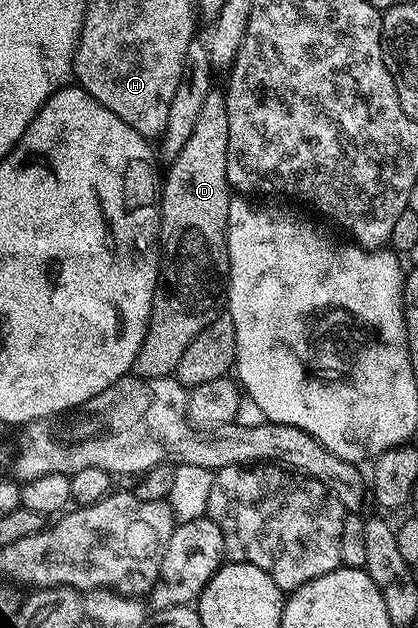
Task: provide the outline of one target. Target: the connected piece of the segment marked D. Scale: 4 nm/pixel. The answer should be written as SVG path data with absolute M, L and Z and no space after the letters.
M211 90L203 108L199 112L198 121L191 132L191 138L187 139L187 144L180 150L179 156L168 165L169 173L164 173L163 183L159 188L159 211L161 222L159 225L159 271L157 274L157 289L153 295L153 309L149 315L149 333L143 338L143 346L139 346L139 354L135 358L132 371L138 376L145 377L146 380L159 378L160 376L173 376L179 366L179 358L183 358L183 353L187 346L191 346L193 339L199 335L215 317L221 315L223 305L227 300L227 281L229 279L229 248L225 245L225 233L229 231L227 218L229 217L229 201L231 199L231 189L227 178L227 137L228 123L225 95L222 91Z

